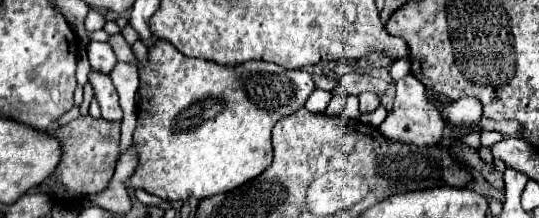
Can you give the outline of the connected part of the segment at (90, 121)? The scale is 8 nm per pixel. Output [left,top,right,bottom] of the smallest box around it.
[39,116,121,200]

